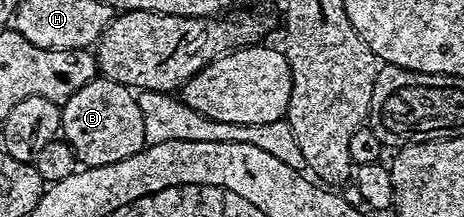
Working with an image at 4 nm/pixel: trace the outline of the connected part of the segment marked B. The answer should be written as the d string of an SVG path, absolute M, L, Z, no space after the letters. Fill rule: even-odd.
M88 74L84 80L77 82L77 86L73 86L73 90L69 90L69 94L65 94L65 98L58 104L57 120L62 131L74 142L84 165L115 162L117 158L140 147L141 121L137 116L137 106L133 106L131 92L117 82L109 82L103 76Z

